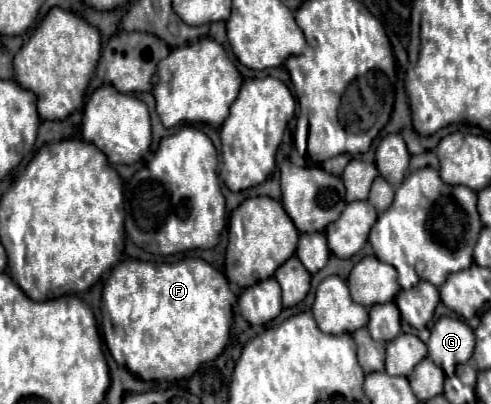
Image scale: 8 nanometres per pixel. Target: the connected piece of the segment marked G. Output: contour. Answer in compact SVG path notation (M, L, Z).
M442 316L428 340L428 358L438 364L446 376L452 376L458 364L466 364L474 352L474 332L472 328L460 320Z

